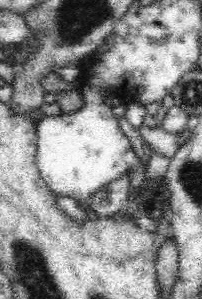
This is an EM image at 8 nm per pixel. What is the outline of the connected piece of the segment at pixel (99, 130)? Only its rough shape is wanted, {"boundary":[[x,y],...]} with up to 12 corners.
{"boundary":[[84,87],[73,113],[27,114],[36,165],[53,193],[89,209],[101,187],[139,167],[103,104]]}

